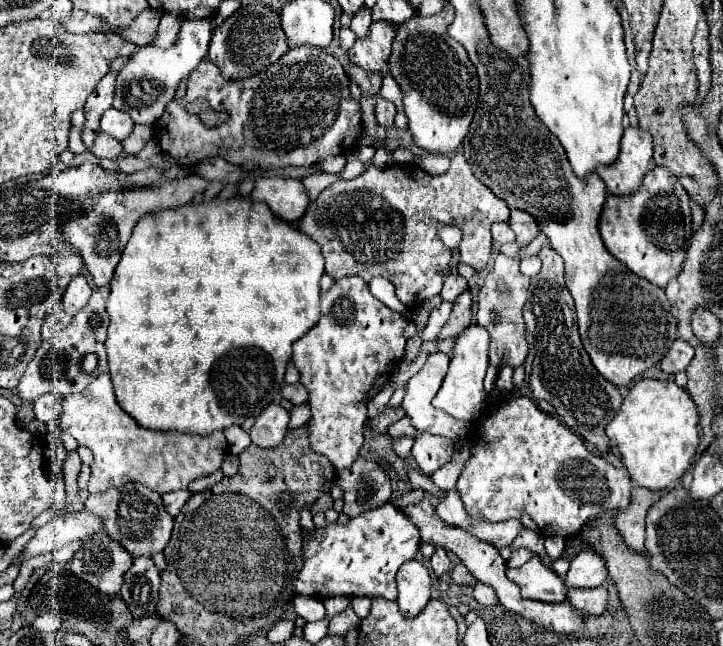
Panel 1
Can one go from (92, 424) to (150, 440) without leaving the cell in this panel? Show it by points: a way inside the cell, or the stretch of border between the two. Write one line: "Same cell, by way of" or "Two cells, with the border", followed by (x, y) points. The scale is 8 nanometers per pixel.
Same cell, by way of (106, 433)

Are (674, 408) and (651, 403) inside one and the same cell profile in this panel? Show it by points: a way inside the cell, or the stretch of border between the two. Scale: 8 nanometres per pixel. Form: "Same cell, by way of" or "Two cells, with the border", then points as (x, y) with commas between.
Same cell, by way of (662, 400)

